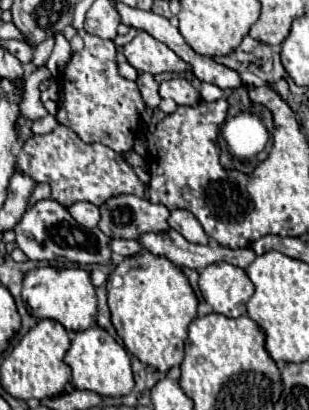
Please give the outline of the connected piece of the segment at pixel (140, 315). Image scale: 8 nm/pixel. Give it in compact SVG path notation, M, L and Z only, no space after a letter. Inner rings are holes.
M145 249L137 257L125 257L117 273L121 275L121 281L113 281L113 275L107 279L107 297L111 321L117 329L117 335L123 339L127 351L143 363L155 367L157 371L169 371L171 367L177 367L183 361L183 343L187 337L187 327L197 317L199 303L185 273L167 257L157 257ZM129 263L147 263L147 267L129 267Z

